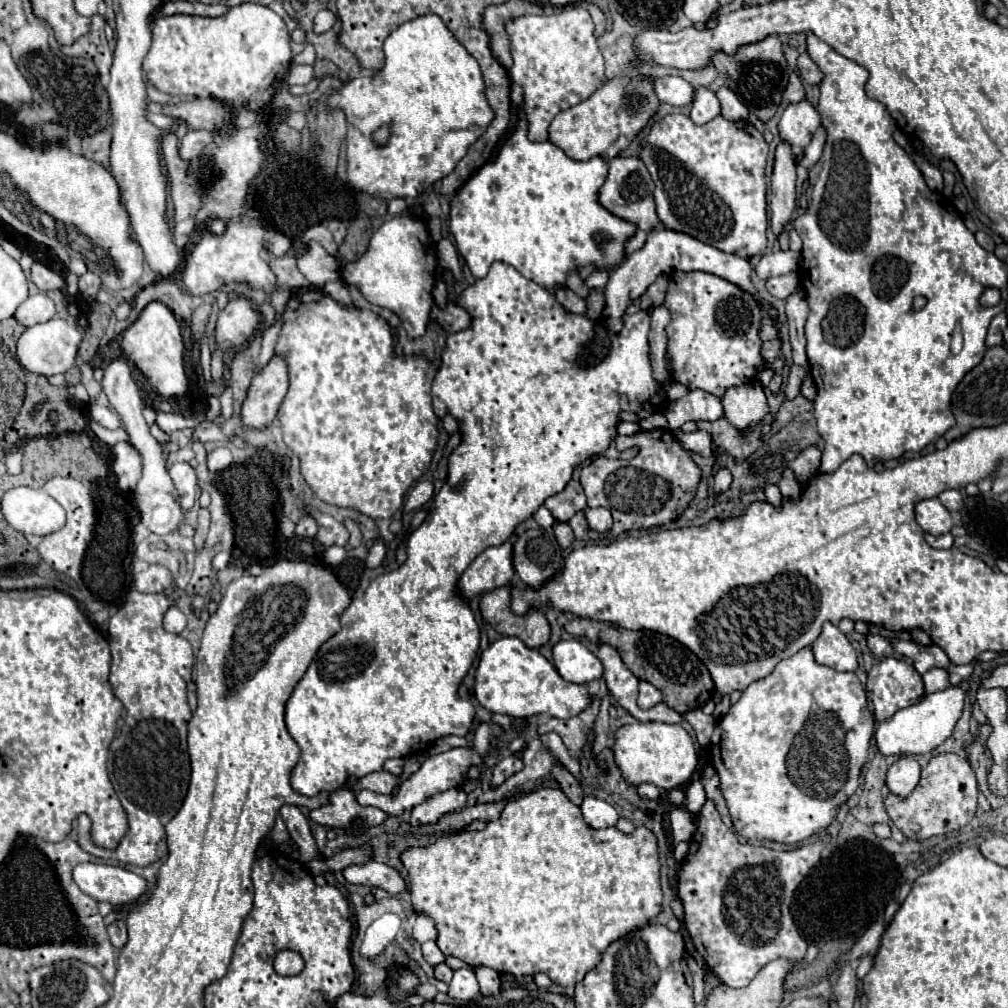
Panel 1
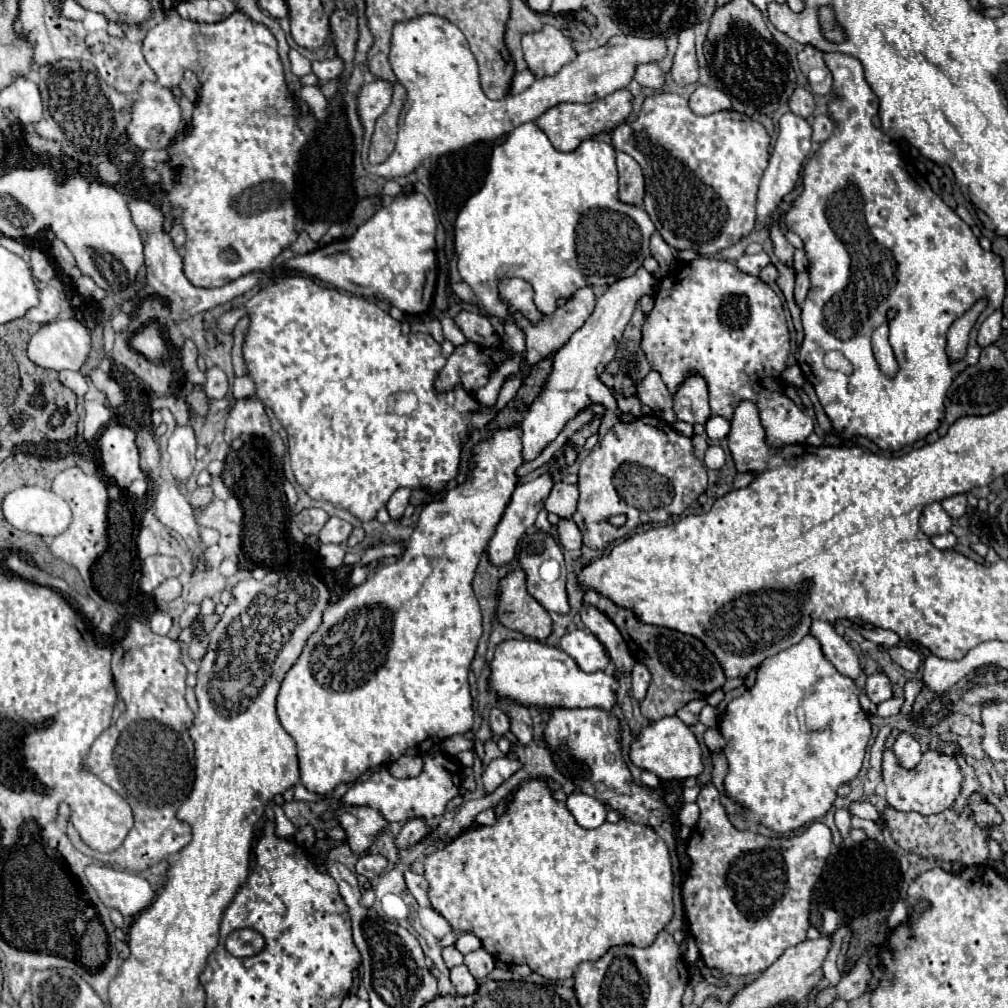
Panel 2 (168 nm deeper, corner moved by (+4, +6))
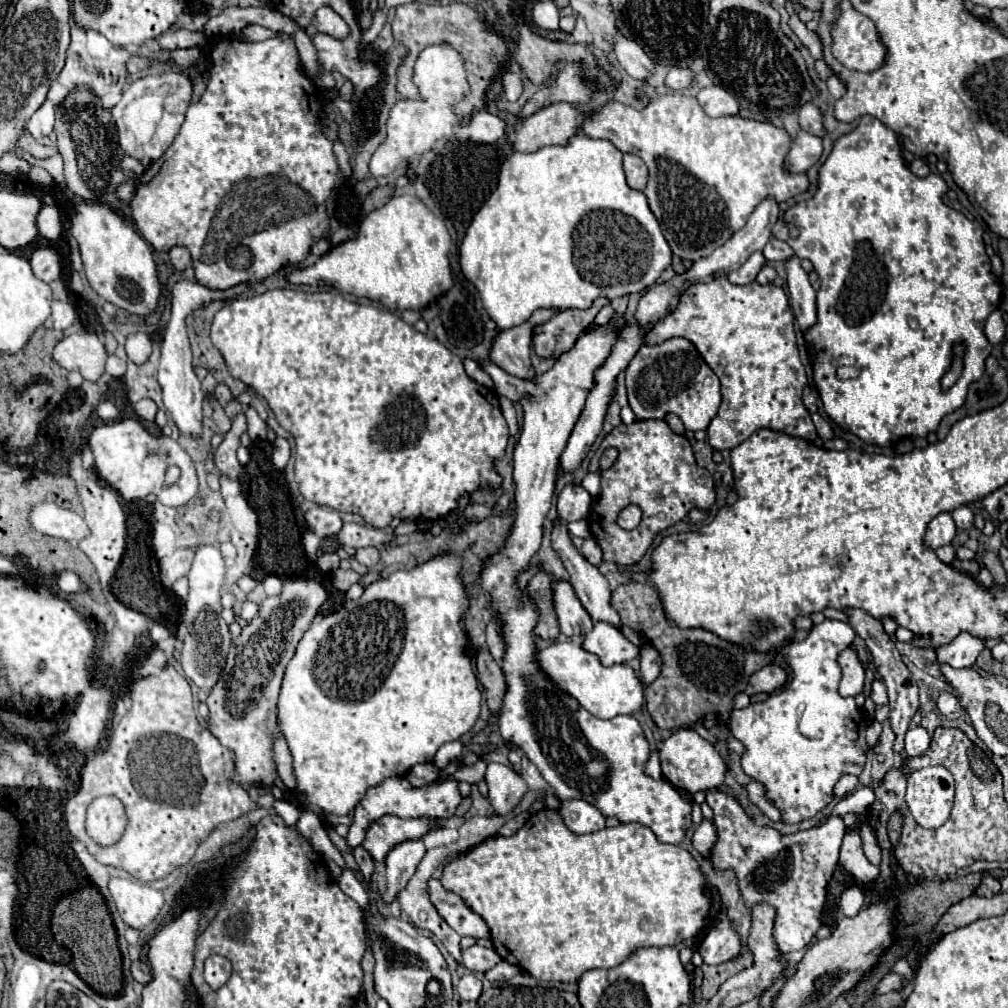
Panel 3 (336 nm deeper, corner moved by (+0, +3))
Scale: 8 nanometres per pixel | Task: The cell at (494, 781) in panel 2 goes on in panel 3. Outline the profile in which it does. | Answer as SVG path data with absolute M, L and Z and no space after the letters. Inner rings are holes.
M488 763L484 779L488 783L488 801L498 815L510 813L528 789L522 775L502 763Z

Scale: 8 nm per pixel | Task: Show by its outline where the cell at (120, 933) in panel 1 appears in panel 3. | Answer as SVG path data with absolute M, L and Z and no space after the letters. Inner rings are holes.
M132 961L130 965L130 971L132 971L132 977L138 981L138 983L148 983L150 981L150 969L144 961Z

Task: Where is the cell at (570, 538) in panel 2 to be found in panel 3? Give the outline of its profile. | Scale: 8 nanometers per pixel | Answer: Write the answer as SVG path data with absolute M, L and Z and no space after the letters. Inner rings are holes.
M594 537L584 539L584 543L582 543L582 547L580 547L578 551L580 551L592 565L598 565L598 563L602 561L602 549L598 547L598 543L596 543Z

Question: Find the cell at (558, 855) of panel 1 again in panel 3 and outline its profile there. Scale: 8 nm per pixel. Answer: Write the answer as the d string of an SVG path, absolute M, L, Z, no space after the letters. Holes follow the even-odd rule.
M542 809L538 813L534 813L530 817L530 821L524 823L524 827L520 827L512 837L502 837L502 835L494 835L488 837L486 841L482 841L480 845L468 849L466 853L458 855L454 861L450 861L444 867L442 873L442 885L444 889L460 895L464 899L464 903L484 919L484 923L490 929L490 937L492 937L492 945L496 949L496 953L512 963L518 965L520 969L528 971L532 977L542 979L542 981L562 981L562 983L576 983L580 979L580 975L588 969L596 969L596 967L616 967L622 961L626 961L636 949L640 947L664 947L664 945L678 945L680 941L692 939L694 935L698 935L698 931L704 929L706 925L706 915L710 909L710 899L704 893L704 875L698 869L696 859L682 847L678 845L668 845L656 839L656 835L652 833L652 829L648 829L646 825L640 823L620 823L616 827L604 827L602 831L596 833L586 833L586 835L578 835L572 833L558 811L554 809Z

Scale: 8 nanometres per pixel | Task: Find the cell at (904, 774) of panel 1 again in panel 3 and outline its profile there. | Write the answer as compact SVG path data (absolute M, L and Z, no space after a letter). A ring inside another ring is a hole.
M920 725L918 727L910 727L904 741L906 741L906 753L908 753L908 757L920 757L930 747L930 735Z

